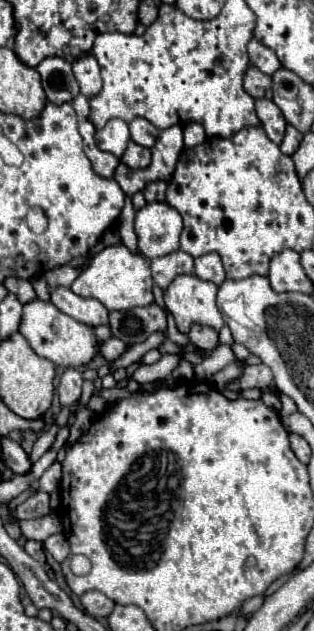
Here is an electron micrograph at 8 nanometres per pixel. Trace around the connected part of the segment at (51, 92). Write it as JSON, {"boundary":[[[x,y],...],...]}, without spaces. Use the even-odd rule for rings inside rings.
{"boundary":[[[58,56],[44,58],[36,66],[36,70],[42,76],[42,86],[48,96],[48,102],[64,104],[80,94],[78,82],[72,74],[72,66],[64,58],[58,58]]]}

